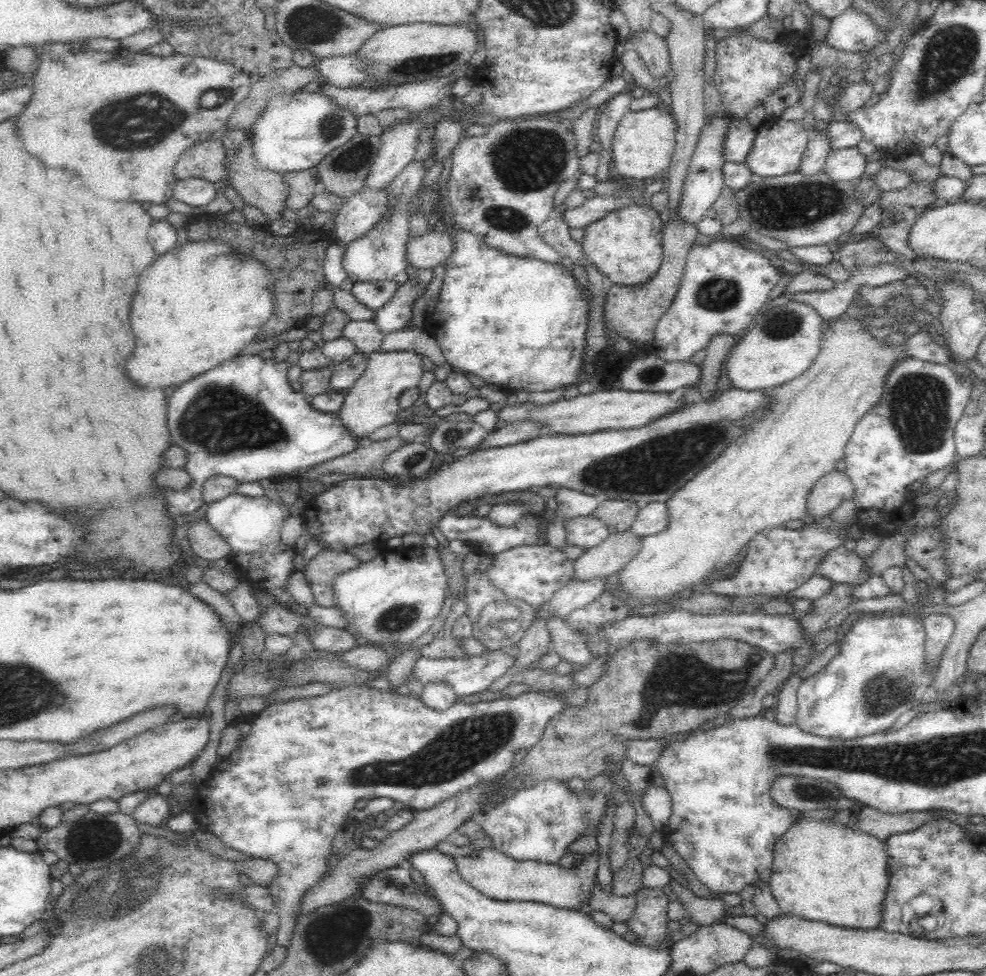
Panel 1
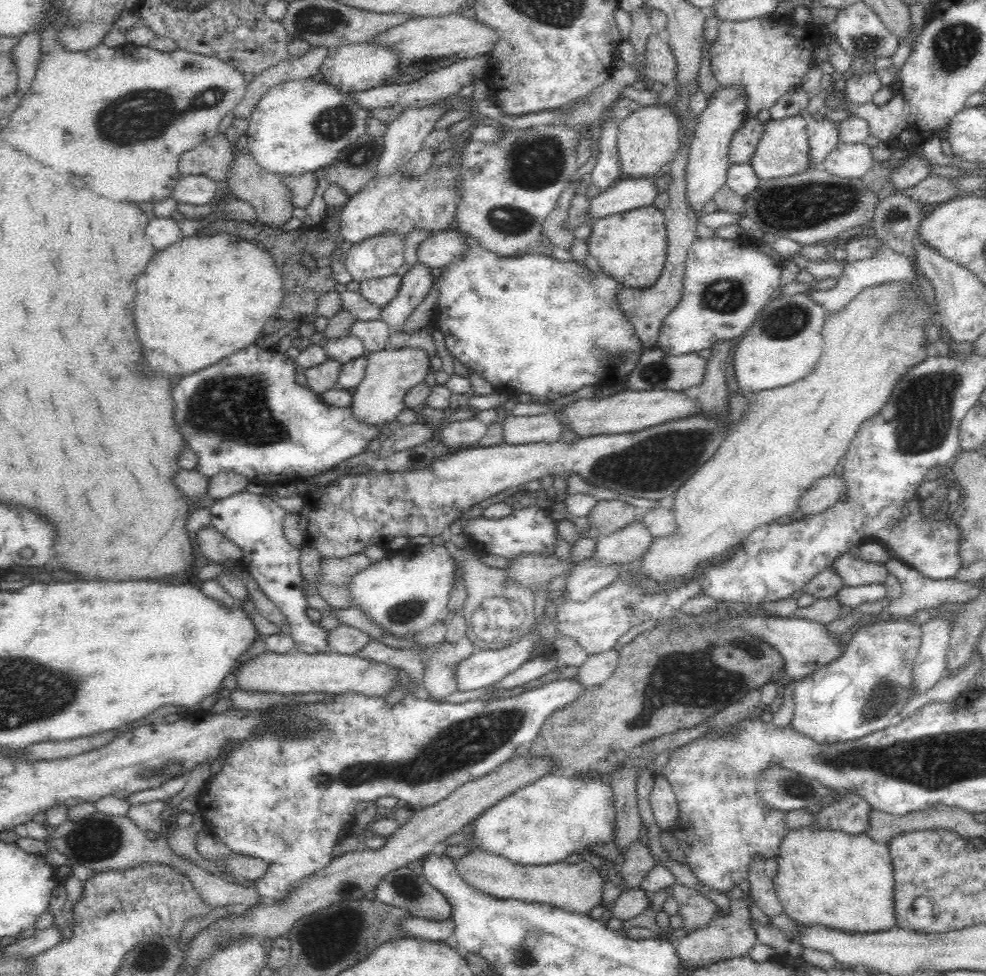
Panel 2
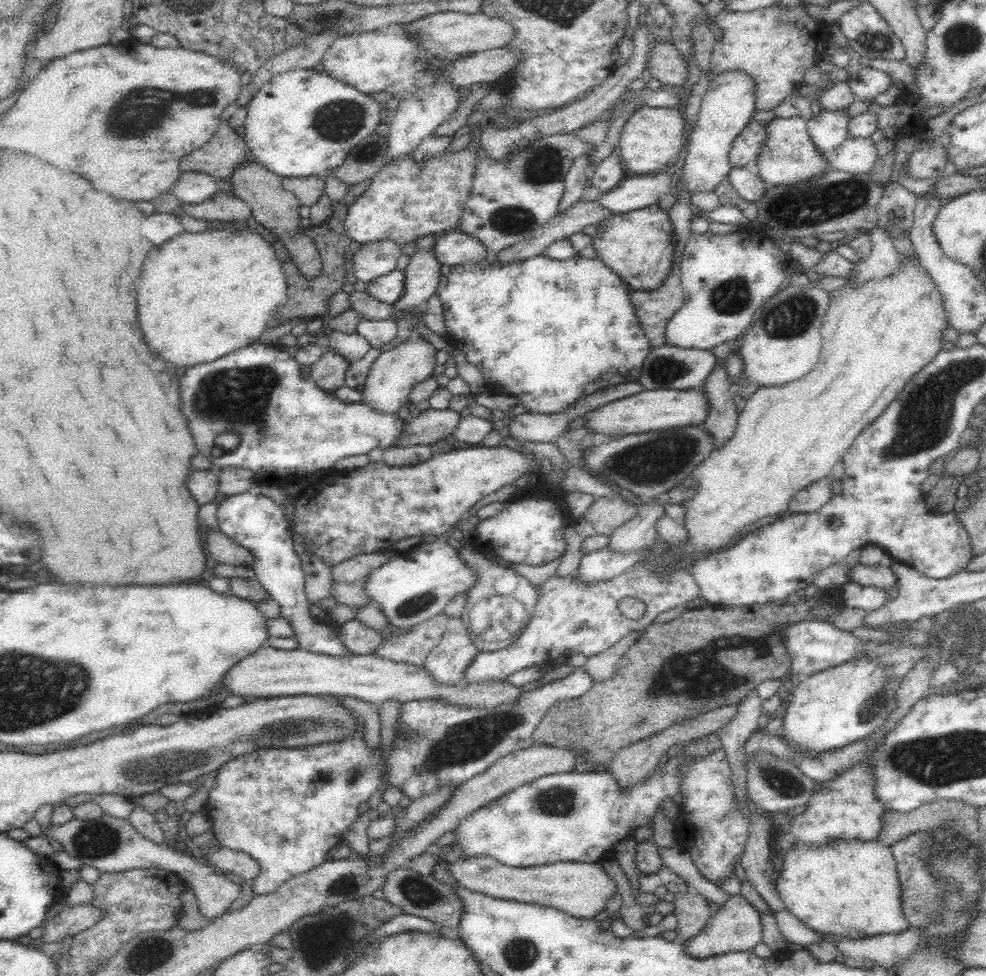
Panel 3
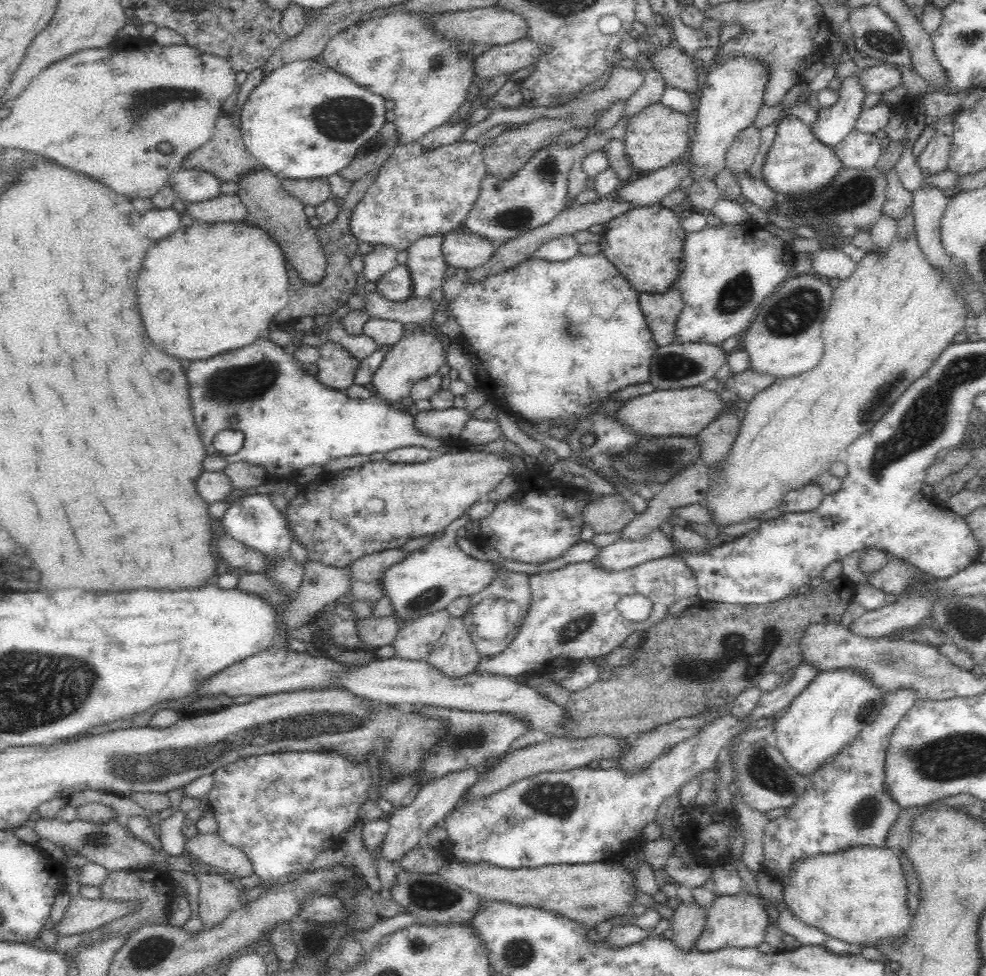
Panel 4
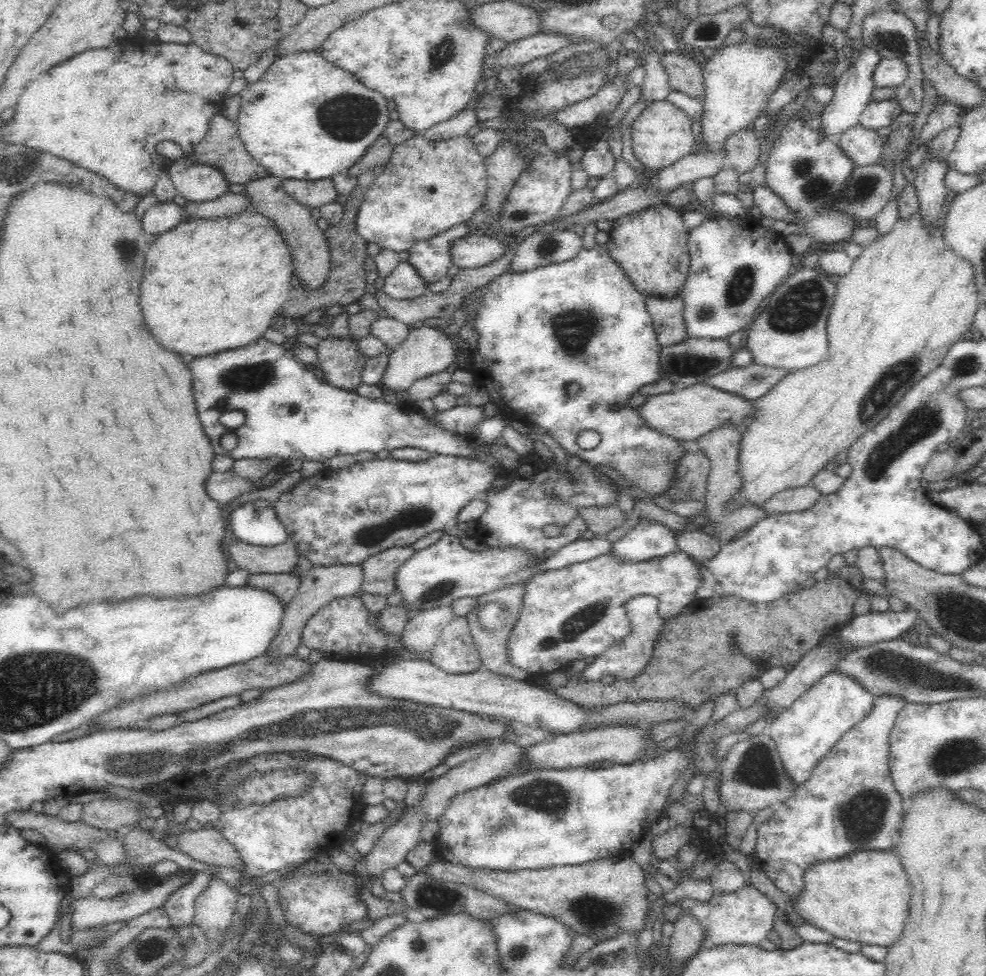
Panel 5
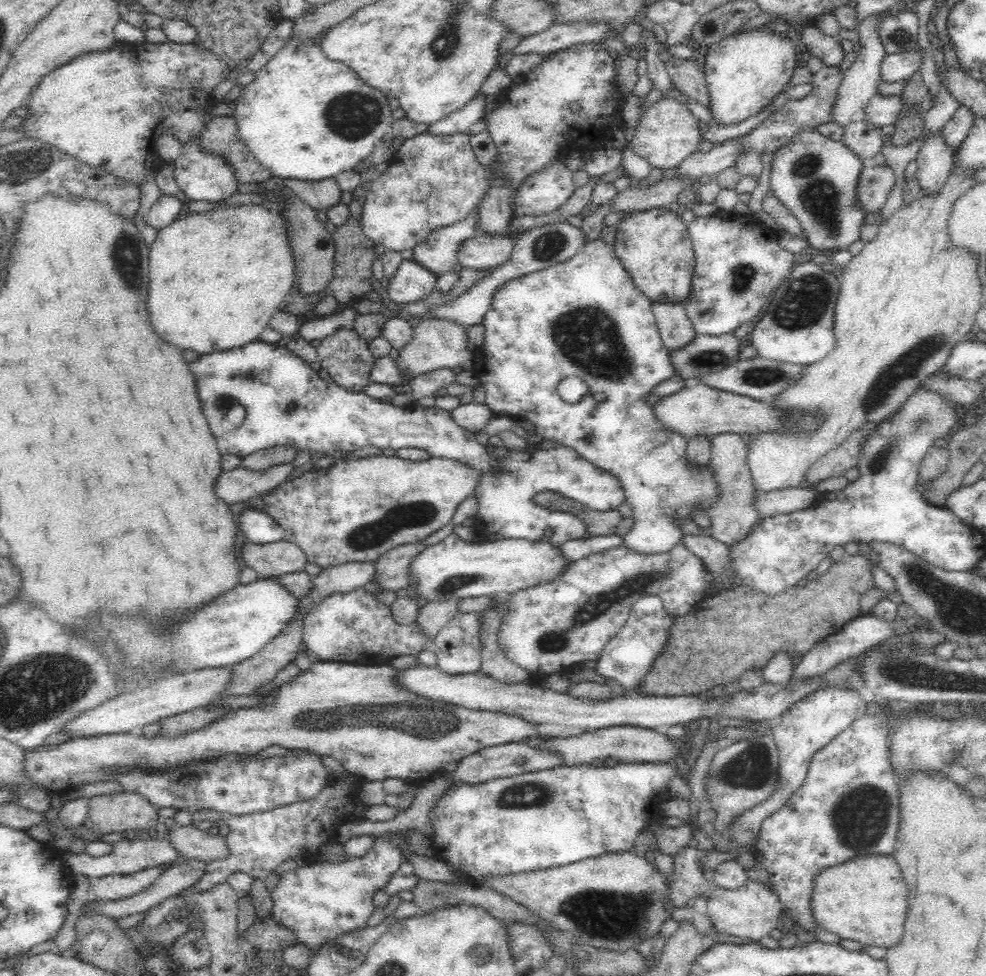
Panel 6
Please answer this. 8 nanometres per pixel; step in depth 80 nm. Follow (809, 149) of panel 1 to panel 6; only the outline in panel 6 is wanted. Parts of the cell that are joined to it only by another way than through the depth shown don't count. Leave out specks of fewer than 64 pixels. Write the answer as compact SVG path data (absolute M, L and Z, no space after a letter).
M896 2L884 12L876 12L866 16L859 23L857 31L859 32L859 42L857 45L857 57L854 63L847 71L844 71L844 77L837 90L837 97L831 110L831 122L838 126L846 126L850 122L858 119L860 110L869 103L869 100L877 94L877 86L881 82L880 68L881 62L887 55L882 42L877 36L877 24L884 15L895 15L907 10L907 2Z

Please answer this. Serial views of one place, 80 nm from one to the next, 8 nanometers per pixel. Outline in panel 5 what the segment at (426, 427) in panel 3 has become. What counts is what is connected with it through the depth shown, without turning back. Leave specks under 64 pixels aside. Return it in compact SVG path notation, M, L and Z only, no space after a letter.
M469 405L438 411L432 417L432 423L460 434L470 434L471 430L475 429L484 420L482 408Z

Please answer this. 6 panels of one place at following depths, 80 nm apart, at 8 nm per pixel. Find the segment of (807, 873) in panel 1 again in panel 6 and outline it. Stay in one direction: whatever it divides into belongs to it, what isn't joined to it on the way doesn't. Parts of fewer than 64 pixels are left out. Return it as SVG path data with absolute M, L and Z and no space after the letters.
M891 854L854 857L828 867L814 876L810 906L817 926L841 939L856 940L863 946L890 948L903 937L909 905L909 889Z

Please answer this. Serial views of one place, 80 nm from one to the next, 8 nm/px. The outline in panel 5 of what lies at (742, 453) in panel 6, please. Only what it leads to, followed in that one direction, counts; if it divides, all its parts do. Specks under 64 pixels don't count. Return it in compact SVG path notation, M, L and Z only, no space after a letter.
M724 425L713 428L709 433L703 434L700 438L691 442L691 446L705 452L710 461L711 469L704 501L707 514L713 523L707 527L707 530L711 531L712 535L716 536L722 543L740 536L749 527L754 526L759 520L766 518L768 515L764 509L755 506L751 502L733 506L733 496L739 491L742 484L738 464L741 433L742 429L736 425Z

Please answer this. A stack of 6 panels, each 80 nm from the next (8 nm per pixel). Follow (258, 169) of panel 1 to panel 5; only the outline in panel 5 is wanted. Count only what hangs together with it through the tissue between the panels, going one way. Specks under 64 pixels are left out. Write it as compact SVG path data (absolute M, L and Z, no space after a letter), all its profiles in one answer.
M269 174L244 183L244 194L251 200L247 210L263 214L266 218L271 218L271 222L275 222L275 227L289 248L294 264L294 275L306 290L319 291L322 284L326 284L331 270L331 253L327 237L318 228L316 219L310 215L311 207L300 204L294 197L291 197L283 189L282 181L280 177Z

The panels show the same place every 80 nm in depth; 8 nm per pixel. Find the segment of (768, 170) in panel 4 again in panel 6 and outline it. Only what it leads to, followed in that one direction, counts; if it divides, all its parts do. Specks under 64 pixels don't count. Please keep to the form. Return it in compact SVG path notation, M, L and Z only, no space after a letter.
M804 129L794 135L788 144L773 152L770 170L770 188L778 200L798 219L810 246L820 250L848 249L860 238L866 212L856 200L856 183L860 169L866 164L841 140L832 140L817 130Z

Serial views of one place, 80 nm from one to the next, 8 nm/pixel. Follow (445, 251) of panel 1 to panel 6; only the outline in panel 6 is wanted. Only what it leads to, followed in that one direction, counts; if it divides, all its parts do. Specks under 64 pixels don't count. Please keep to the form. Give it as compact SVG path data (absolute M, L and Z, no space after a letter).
M478 233L462 242L457 262L465 268L479 271L496 269L505 264L513 251L514 242L506 235Z

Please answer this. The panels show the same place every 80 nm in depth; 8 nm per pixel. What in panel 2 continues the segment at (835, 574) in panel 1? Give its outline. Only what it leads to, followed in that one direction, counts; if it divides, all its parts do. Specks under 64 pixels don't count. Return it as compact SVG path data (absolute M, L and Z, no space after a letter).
M849 553L834 559L830 566L846 586L884 583L888 574L884 564L868 562Z

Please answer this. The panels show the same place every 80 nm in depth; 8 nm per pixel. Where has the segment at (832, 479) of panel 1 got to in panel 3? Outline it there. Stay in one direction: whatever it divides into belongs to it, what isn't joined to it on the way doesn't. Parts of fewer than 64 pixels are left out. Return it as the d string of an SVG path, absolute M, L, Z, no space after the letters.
M826 476L809 484L806 488L802 488L802 490L794 492L794 496L788 504L789 509L793 513L816 512L834 495L830 489L830 482L832 482L832 477Z

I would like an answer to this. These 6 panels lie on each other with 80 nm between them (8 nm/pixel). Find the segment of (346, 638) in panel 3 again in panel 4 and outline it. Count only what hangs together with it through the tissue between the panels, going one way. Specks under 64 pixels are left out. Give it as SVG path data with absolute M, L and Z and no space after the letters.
M395 614L378 617L377 619L373 616L358 619L356 626L357 634L361 638L361 646L374 650L386 644L391 644L402 625L403 623L395 617Z

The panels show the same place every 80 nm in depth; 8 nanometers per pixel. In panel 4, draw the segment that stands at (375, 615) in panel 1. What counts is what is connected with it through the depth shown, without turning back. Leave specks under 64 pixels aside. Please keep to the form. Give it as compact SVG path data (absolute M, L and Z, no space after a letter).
M448 528L448 532L437 534L426 546L408 553L408 556L383 572L383 593L390 598L395 617L400 622L408 623L420 616L446 609L454 599L471 597L487 587L498 573L508 571L468 556L456 544L457 538Z

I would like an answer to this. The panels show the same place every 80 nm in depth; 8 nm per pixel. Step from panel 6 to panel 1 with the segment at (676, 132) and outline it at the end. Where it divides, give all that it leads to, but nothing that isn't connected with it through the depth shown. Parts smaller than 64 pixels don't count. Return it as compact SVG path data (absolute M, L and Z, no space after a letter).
M666 109L629 110L615 128L611 142L611 160L618 179L647 182L664 175L675 151L676 131L674 115Z

